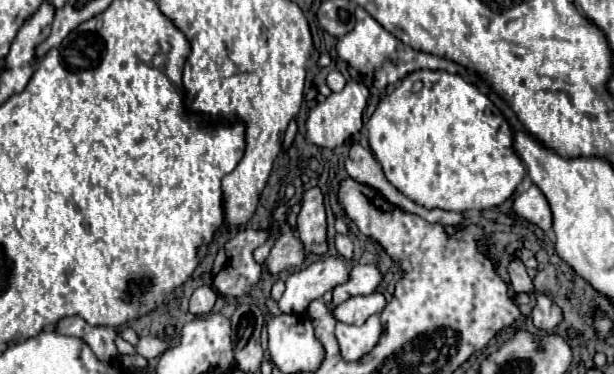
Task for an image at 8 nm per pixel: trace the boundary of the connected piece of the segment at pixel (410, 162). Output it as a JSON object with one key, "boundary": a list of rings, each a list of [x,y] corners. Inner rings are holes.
{"boundary":[[[413,71],[409,73],[401,83],[399,87],[395,87],[395,91],[391,95],[387,95],[385,99],[381,99],[381,103],[377,105],[375,113],[371,115],[369,123],[367,123],[367,131],[369,131],[369,145],[377,157],[377,161],[381,163],[383,167],[383,173],[385,177],[389,179],[391,185],[395,185],[405,197],[409,197],[411,201],[427,207],[427,209],[447,209],[447,211],[469,211],[469,209],[491,209],[491,207],[497,207],[501,205],[503,201],[507,201],[513,191],[517,189],[517,185],[521,183],[523,175],[525,175],[525,167],[519,159],[519,155],[515,153],[513,149],[513,131],[511,131],[511,125],[507,121],[507,117],[499,111],[499,107],[473,83],[465,81],[461,75],[451,75],[447,71]],[[421,81],[423,87],[415,93],[409,89],[409,83],[417,83]]]}

